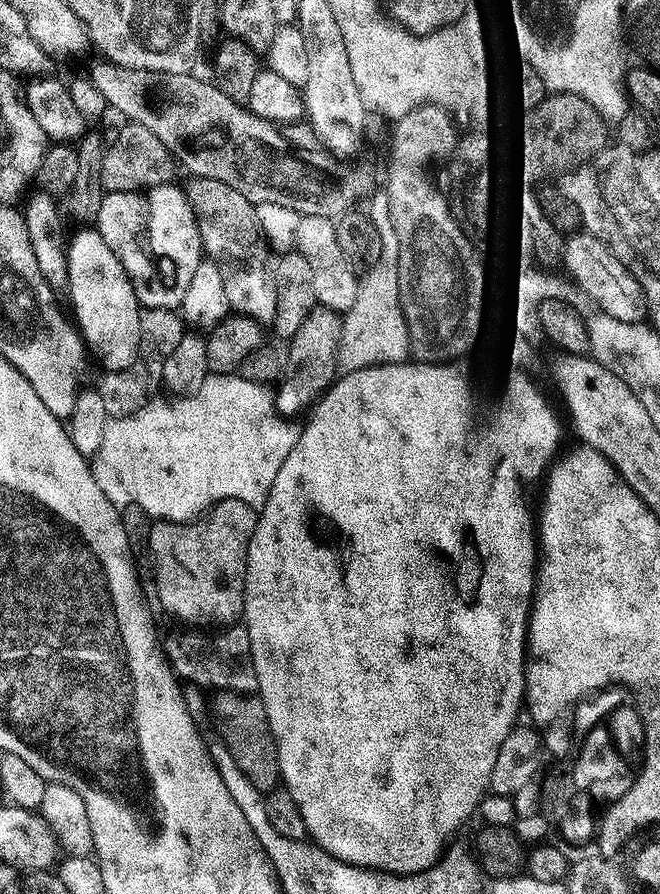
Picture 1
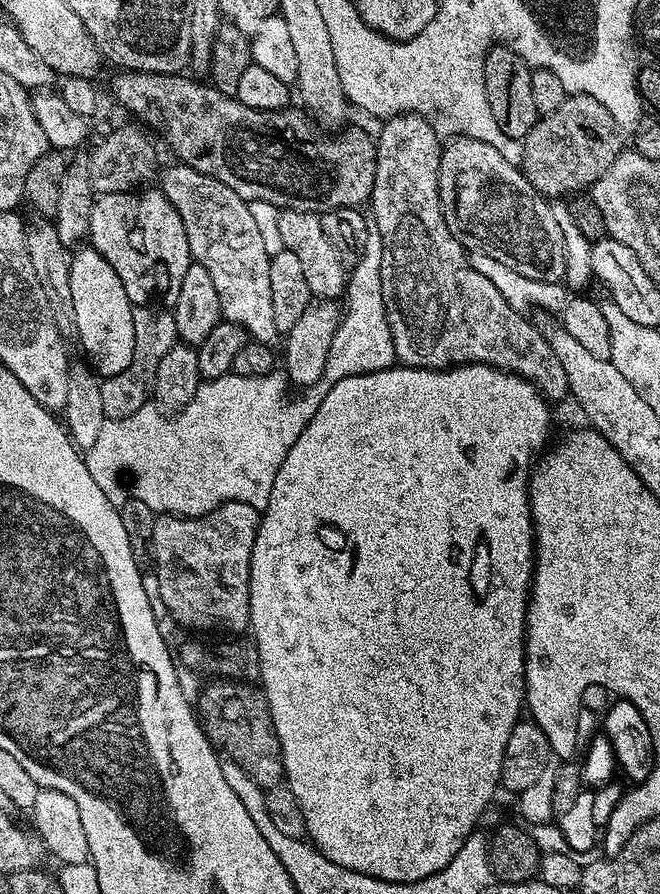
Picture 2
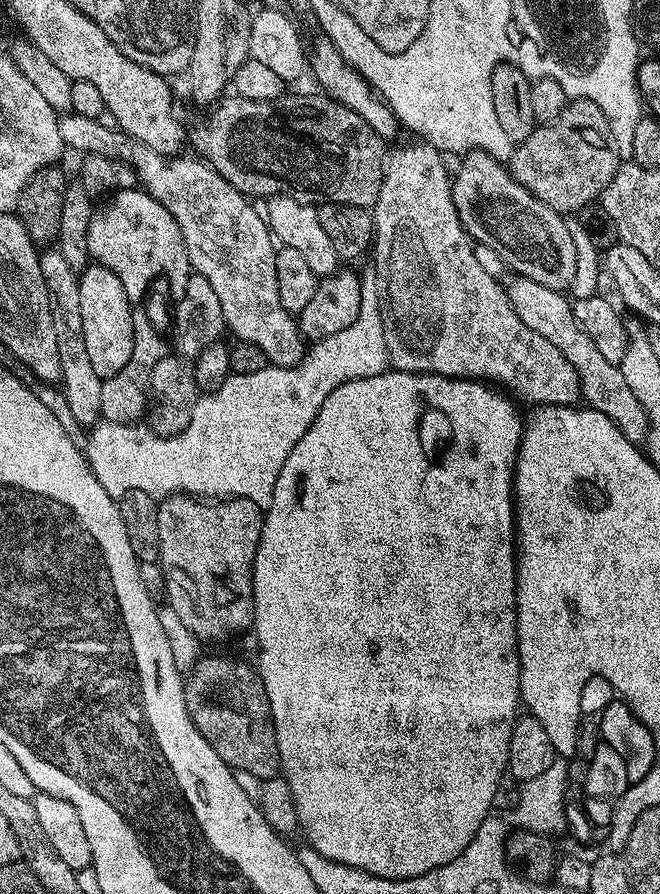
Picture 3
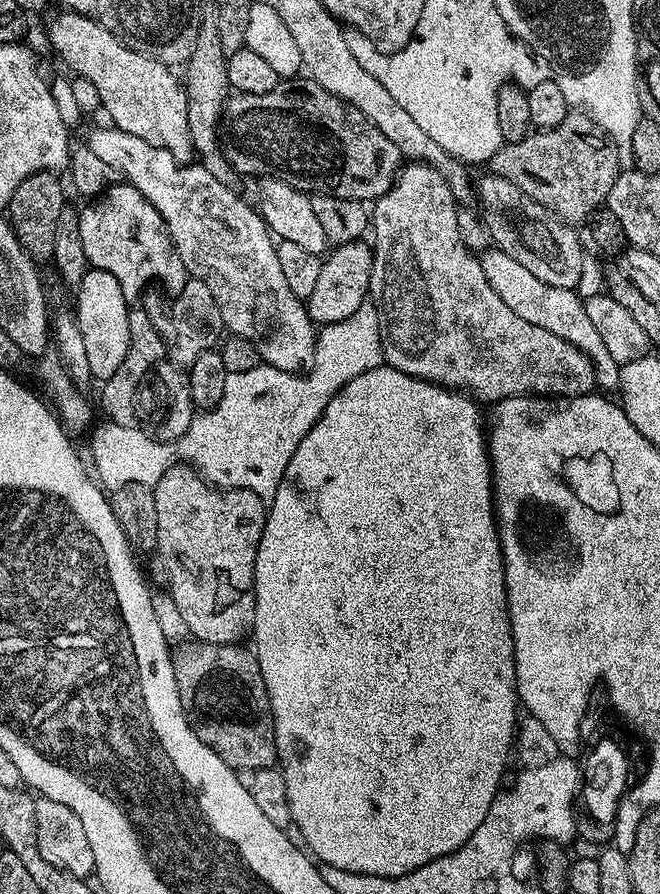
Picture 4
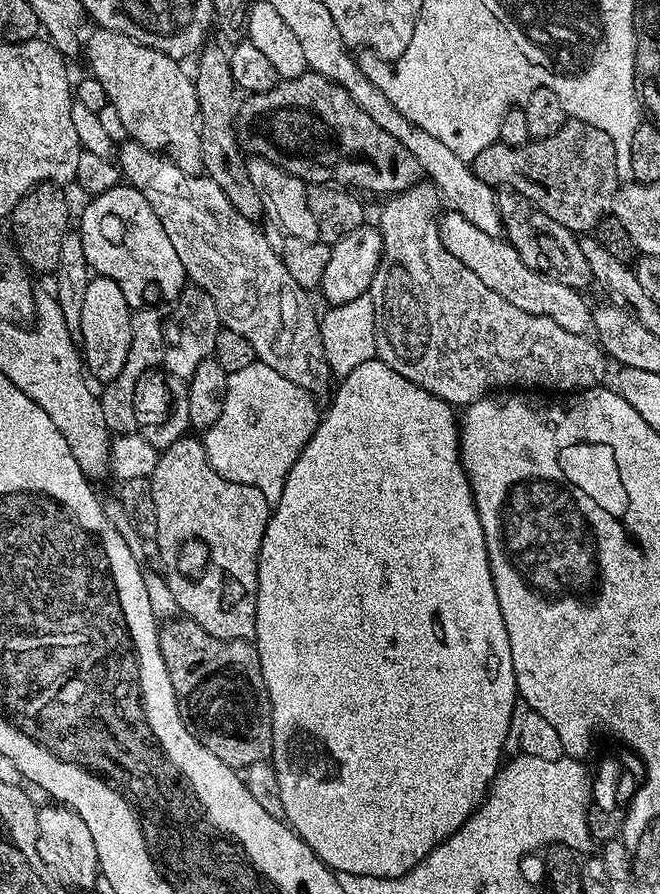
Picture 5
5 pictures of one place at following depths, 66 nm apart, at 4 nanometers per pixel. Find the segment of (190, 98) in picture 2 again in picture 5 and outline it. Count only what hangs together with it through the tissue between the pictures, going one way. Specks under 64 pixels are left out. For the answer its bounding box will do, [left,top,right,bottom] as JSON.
[236,70,425,194]

